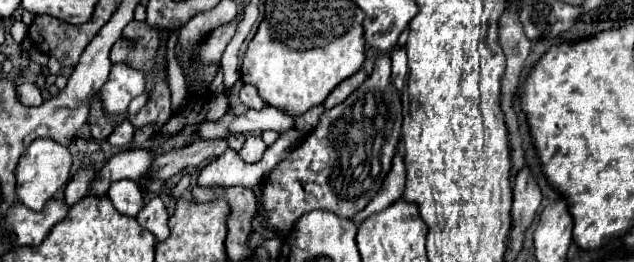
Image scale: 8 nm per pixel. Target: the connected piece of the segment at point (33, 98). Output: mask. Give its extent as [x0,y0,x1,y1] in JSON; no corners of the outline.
[16,84,42,106]

